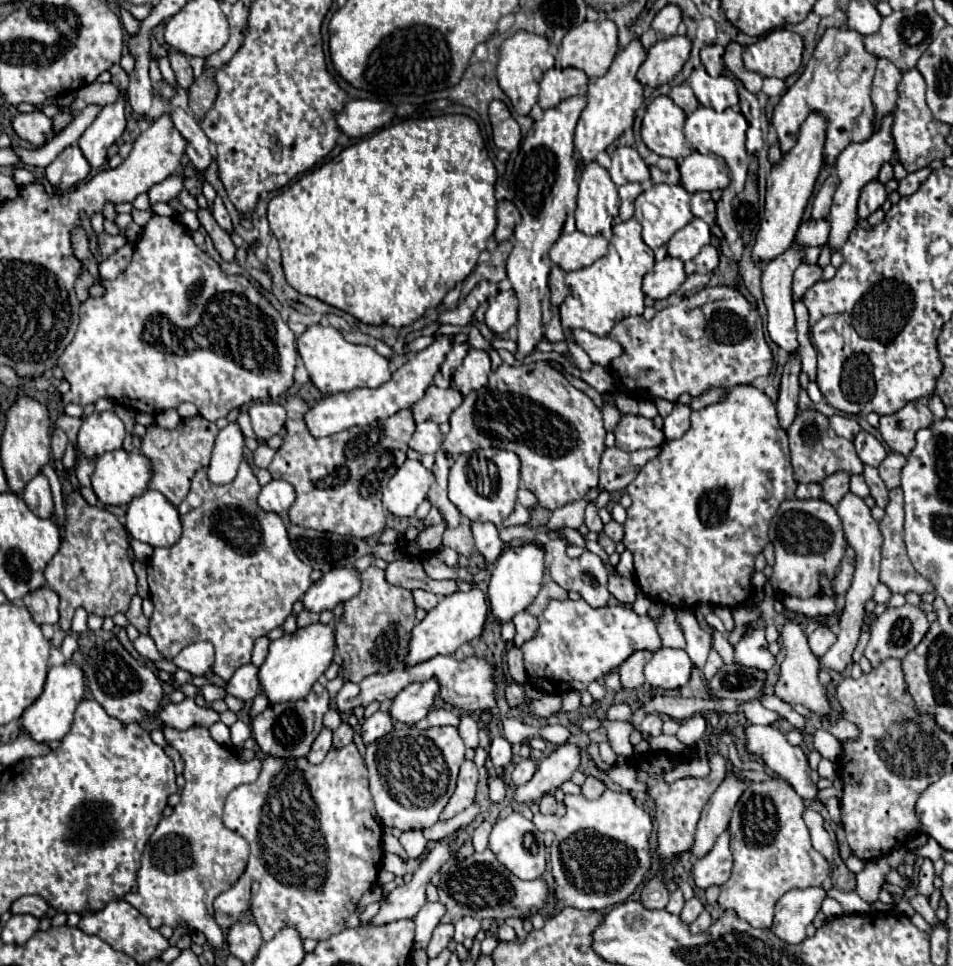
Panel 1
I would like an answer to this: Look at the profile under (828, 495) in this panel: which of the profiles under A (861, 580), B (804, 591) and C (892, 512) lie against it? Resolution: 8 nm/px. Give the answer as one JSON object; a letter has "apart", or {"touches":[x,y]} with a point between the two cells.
{"A":{"touches":[842,498]},"B":{"touches":[828,502]},"C":"apart"}

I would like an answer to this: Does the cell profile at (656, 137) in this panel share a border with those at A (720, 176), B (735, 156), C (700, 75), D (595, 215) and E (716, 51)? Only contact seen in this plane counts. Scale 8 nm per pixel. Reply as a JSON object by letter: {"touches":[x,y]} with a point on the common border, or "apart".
{"A":{"touches":[685,156]},"B":{"touches":[685,135]},"C":"apart","D":"apart","E":"apart"}

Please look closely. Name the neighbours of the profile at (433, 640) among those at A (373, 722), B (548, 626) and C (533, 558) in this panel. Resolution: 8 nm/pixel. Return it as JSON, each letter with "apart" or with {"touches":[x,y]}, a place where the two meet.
{"A":"apart","B":"apart","C":{"touches":[489,603]}}

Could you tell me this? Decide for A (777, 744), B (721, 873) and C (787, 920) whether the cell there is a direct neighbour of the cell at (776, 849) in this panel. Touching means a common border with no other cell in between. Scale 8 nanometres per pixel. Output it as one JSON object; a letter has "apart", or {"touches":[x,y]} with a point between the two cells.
{"A":{"touches":[792,787]},"B":{"touches":[732,858]},"C":{"touches":[786,892]}}

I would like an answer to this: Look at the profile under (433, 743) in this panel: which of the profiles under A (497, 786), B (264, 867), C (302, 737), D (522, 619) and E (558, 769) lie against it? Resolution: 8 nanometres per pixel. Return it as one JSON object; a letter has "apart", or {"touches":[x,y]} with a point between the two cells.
{"A":"apart","B":{"touches":[371,795]},"C":"apart","D":"apart","E":"apart"}

